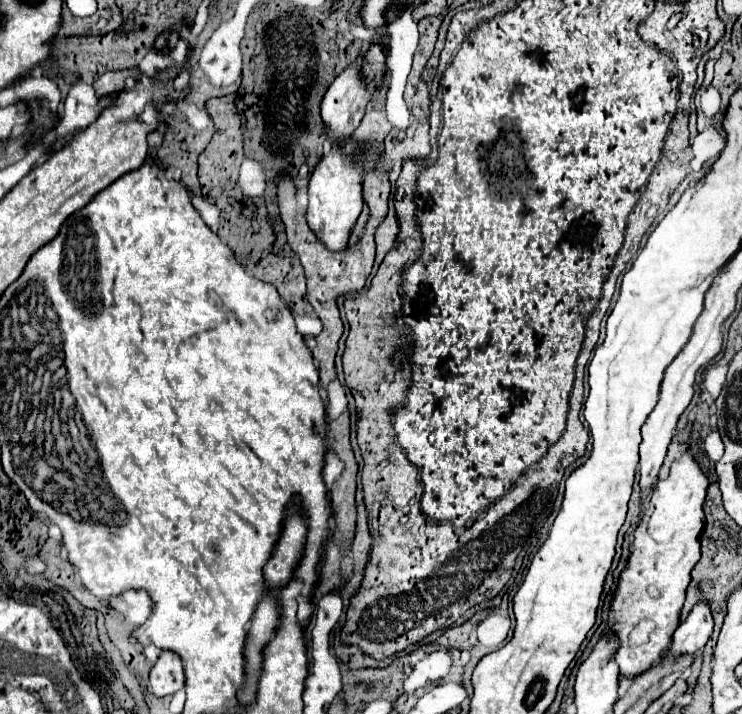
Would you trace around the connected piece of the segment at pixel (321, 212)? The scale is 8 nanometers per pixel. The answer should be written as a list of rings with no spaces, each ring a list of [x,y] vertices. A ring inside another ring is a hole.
[[[348,142],[324,154],[314,174],[310,176],[310,186],[308,186],[306,220],[308,226],[314,230],[314,236],[330,252],[342,252],[344,248],[348,248],[350,232],[362,212],[362,164],[354,164],[346,150]]]

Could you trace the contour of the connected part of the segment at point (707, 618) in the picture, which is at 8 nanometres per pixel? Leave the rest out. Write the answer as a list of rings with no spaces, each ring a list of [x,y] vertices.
[[[700,600],[694,604],[688,618],[678,626],[678,630],[672,636],[672,648],[668,654],[698,654],[708,638],[712,636],[712,610],[706,600]]]

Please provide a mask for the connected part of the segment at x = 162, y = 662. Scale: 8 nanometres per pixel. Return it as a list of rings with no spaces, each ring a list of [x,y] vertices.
[[[164,650],[148,676],[150,690],[154,696],[168,696],[184,688],[184,676],[178,676],[178,656]]]

